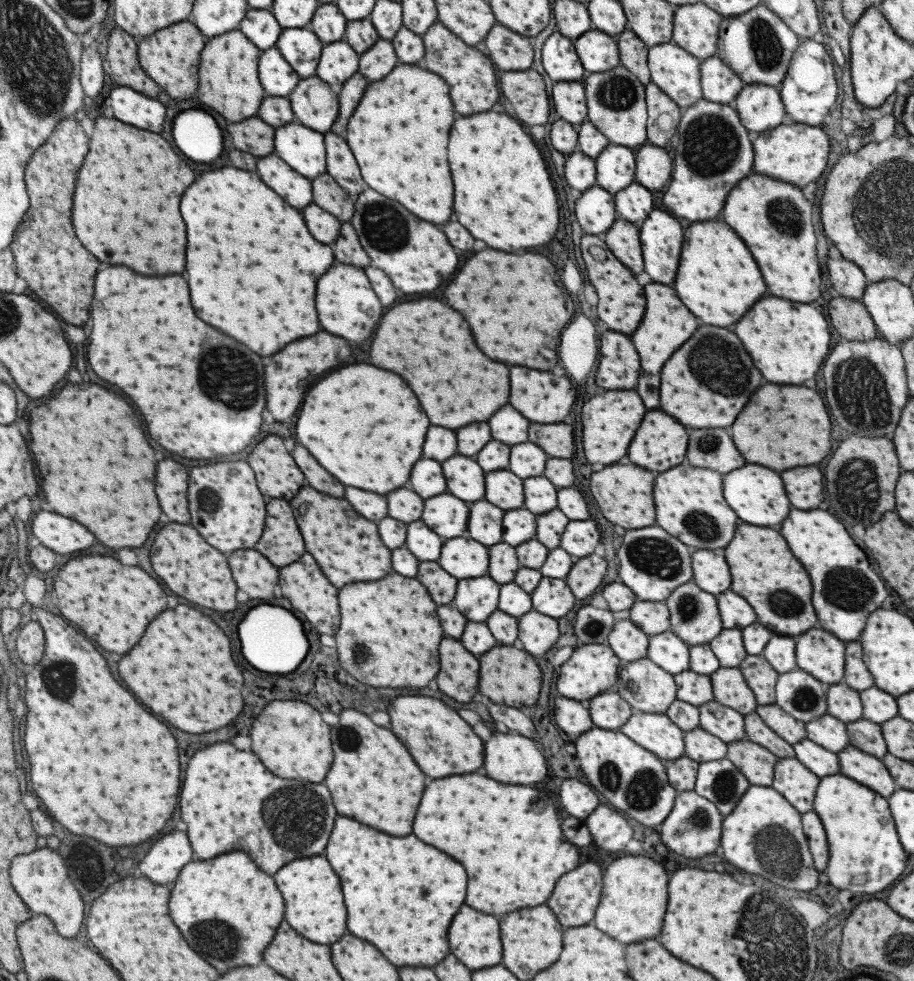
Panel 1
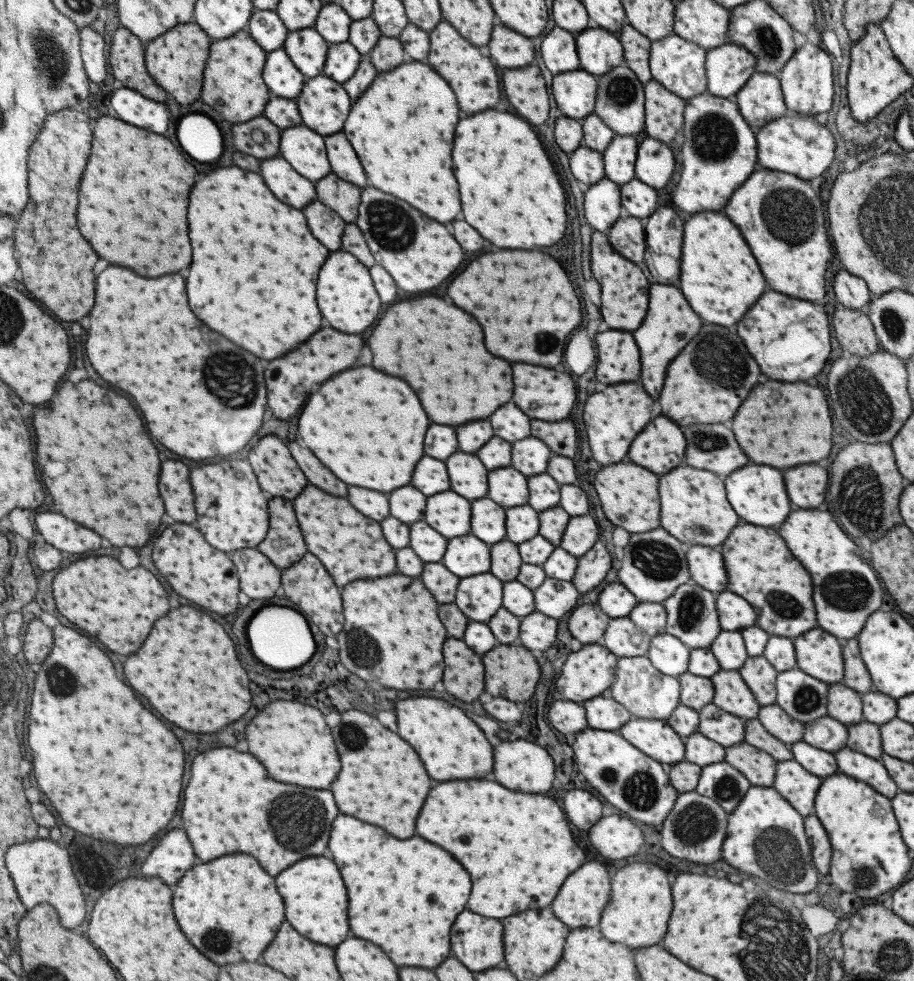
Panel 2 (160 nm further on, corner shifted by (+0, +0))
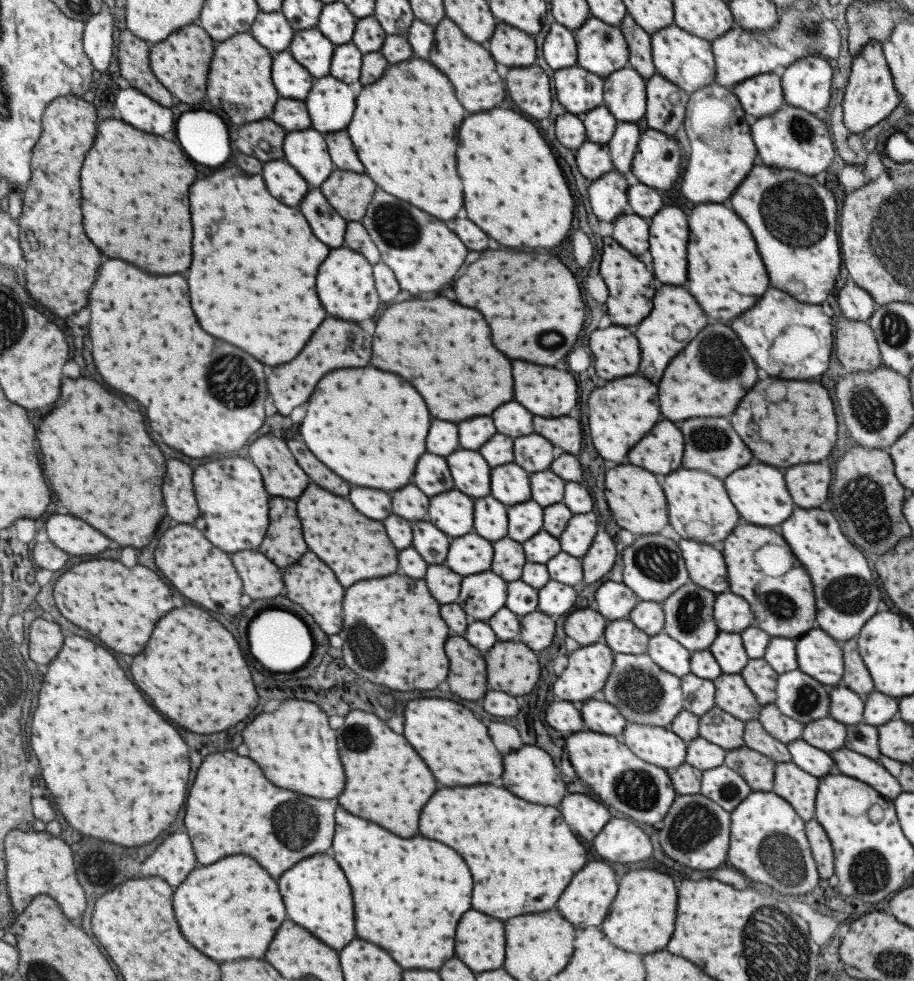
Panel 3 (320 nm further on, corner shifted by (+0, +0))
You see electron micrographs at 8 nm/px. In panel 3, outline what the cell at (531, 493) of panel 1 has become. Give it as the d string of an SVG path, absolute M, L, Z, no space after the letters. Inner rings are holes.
M549 469L541 472L528 473L530 499L541 507L562 502L564 480L557 478Z

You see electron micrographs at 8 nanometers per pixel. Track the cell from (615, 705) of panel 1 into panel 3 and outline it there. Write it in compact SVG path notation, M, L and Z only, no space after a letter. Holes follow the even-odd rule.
M587 700L581 706L581 718L587 730L599 732L601 734L621 734L626 727L627 721L621 713L608 702Z

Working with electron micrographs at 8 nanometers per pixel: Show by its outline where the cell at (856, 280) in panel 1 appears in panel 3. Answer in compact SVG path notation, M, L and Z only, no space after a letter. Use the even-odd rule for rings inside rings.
M849 281L837 293L837 306L841 316L867 322L876 305L865 290Z

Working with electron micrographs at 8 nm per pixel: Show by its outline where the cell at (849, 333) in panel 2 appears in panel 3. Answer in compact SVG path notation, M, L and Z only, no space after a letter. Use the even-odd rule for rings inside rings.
M838 316L833 334L835 354L843 373L871 372L881 365L877 341L866 321Z

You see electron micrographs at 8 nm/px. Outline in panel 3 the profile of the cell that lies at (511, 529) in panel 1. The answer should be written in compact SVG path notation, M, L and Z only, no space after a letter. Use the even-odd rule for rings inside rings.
M529 499L523 504L507 508L507 538L522 543L529 540L542 528L542 510L539 504Z

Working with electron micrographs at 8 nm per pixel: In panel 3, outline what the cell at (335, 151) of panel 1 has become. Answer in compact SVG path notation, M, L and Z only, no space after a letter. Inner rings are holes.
M345 130L325 134L324 141L327 144L327 154L331 156L330 160L333 162L334 168L365 174L365 168L359 164L357 154L355 154Z

